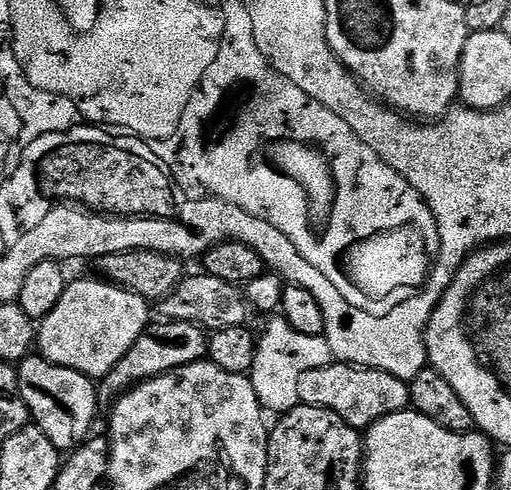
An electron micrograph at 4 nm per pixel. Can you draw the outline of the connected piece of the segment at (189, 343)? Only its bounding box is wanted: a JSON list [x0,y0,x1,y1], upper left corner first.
[98,321,208,403]

